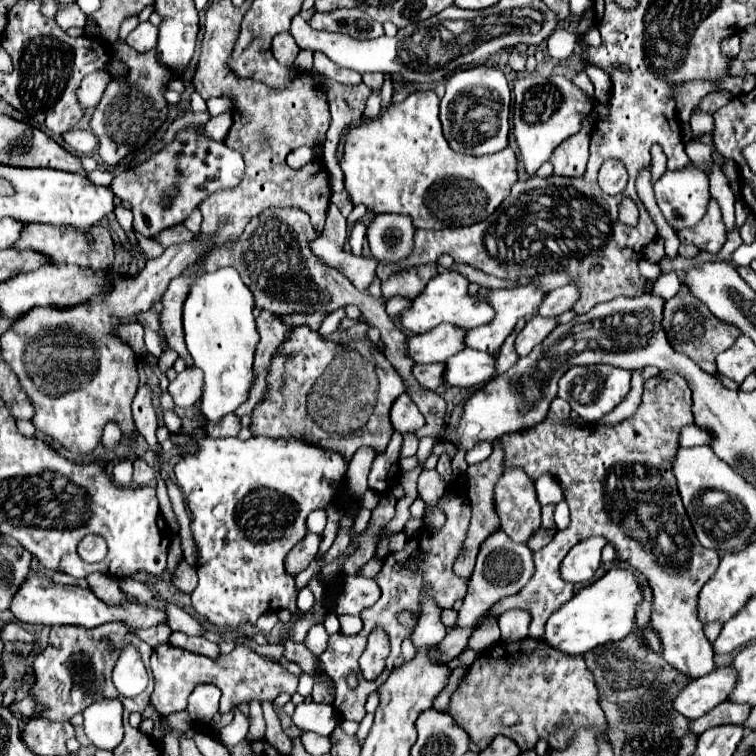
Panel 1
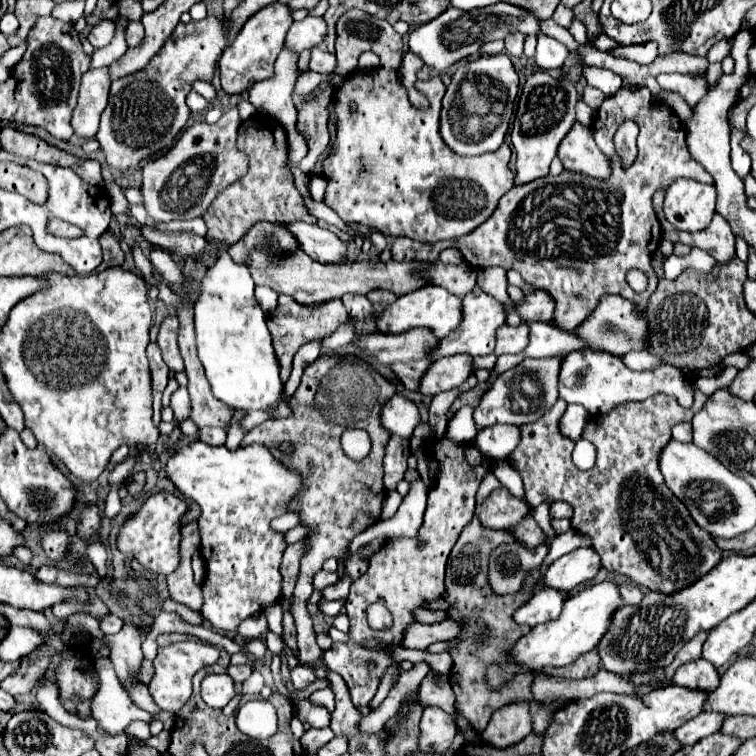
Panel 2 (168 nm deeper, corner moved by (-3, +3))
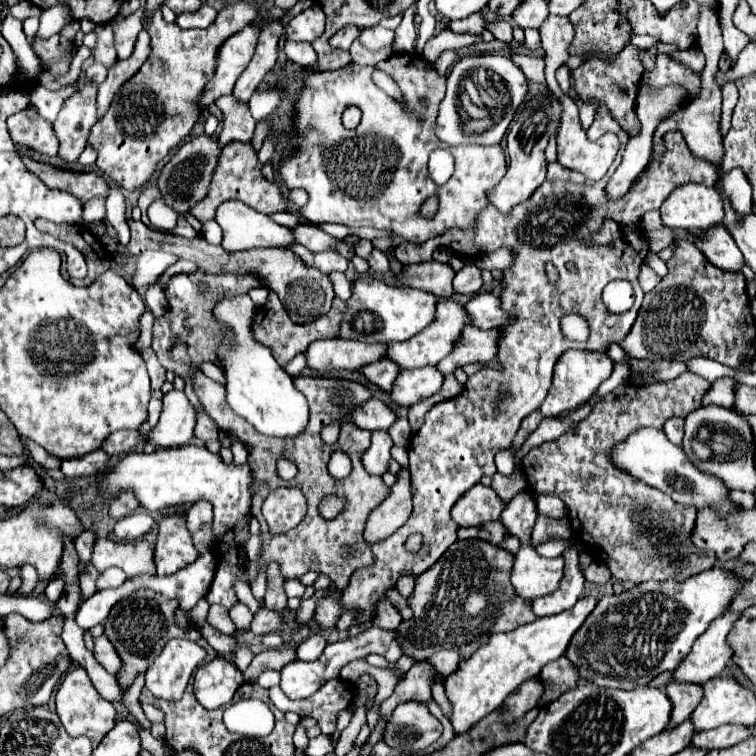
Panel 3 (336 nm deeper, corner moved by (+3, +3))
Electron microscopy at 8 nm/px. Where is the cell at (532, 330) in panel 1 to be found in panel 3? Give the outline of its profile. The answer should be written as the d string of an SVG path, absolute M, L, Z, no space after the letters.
M476 326L466 328L462 334L462 344L454 348L446 360L438 364L444 374L452 374L456 368L466 364L488 364L498 354L498 344L502 340L502 332L498 330L480 330Z

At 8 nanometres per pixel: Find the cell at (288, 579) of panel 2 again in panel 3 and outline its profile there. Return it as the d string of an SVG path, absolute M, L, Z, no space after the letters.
M276 562L268 564L268 592L264 598L264 606L276 612L282 612L286 608L286 592L284 592L284 578L280 574L280 566Z

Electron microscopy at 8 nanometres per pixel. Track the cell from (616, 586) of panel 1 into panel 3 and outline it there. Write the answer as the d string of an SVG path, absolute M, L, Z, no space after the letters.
M594 596L580 598L570 610L564 610L554 616L536 618L530 624L518 626L506 634L494 634L490 642L478 648L470 660L462 662L456 672L446 678L446 694L454 706L454 714L450 718L456 734L468 732L478 720L494 712L508 694L512 694L522 682L540 674L540 670L566 654L572 636L596 608Z

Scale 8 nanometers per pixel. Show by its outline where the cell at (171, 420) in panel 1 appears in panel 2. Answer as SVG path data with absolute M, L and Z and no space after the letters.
M202 428L200 430L200 440L206 444L222 446L226 442L226 430L224 428Z

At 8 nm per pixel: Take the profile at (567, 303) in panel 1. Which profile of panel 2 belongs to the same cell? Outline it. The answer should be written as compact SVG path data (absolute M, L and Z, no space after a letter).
M536 290L536 292L524 296L520 302L516 302L514 310L520 316L520 320L526 324L534 322L534 320L550 322L552 314L554 314L554 300L550 298L548 292Z

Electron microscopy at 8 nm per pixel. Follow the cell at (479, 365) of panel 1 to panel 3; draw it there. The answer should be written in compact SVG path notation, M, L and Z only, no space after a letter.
M436 366L414 368L410 372L402 370L390 396L402 406L412 406L420 400L426 400L428 396L434 396L442 388L442 382L444 374Z

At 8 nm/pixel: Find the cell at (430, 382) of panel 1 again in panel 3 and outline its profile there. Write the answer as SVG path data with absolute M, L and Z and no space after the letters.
M380 360L380 362L374 362L374 364L362 366L360 372L370 382L374 382L376 386L384 388L386 392L390 392L392 386L394 386L394 382L396 382L396 378L398 378L398 374L400 374L400 368L392 360Z

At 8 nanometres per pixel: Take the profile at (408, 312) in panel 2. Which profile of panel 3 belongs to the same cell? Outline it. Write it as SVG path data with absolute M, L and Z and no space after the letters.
M358 278L352 290L352 298L346 302L346 308L348 310L342 320L340 336L362 340L368 344L408 340L436 320L436 296L434 294L416 290L416 288L388 286L376 278L370 278L370 282L364 282L364 278Z

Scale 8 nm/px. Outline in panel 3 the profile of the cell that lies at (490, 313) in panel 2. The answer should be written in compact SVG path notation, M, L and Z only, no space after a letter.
M440 298L438 300L438 320L434 320L434 324L426 328L426 332L420 332L418 336L412 336L410 340L388 344L388 358L394 360L400 368L422 368L426 364L438 364L442 358L446 358L454 350L466 326L470 326L470 316L464 304L454 302L452 298Z

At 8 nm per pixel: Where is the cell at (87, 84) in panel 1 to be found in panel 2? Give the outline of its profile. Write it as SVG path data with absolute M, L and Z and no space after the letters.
M108 68L88 70L82 76L78 104L72 112L72 128L76 136L94 138L94 134L98 132L100 114L108 104L108 92L110 92Z

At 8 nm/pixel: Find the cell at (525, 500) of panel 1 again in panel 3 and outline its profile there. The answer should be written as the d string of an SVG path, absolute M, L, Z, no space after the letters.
M476 484L470 488L470 492L466 492L466 496L462 496L462 500L458 500L452 516L460 526L478 526L500 520L504 508L504 500L500 500L500 496L490 486Z

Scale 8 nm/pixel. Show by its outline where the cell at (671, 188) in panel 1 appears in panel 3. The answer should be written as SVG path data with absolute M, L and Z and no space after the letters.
M682 184L670 192L660 206L662 222L668 228L706 230L722 224L722 200L716 188L702 184Z

